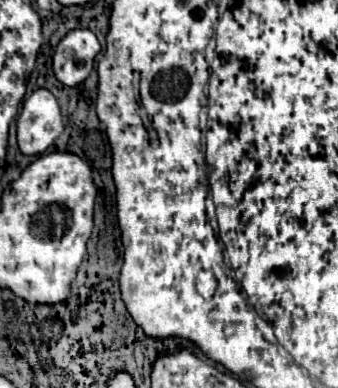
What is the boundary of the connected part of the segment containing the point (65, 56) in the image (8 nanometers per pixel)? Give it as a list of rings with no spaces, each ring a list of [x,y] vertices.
[[[82,28],[68,32],[60,40],[52,58],[56,78],[66,86],[76,86],[84,82],[90,76],[100,50],[102,46],[94,32]]]

